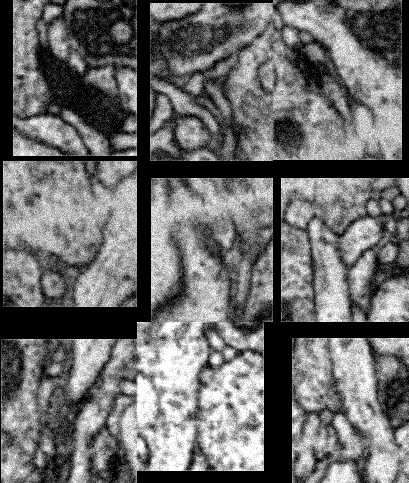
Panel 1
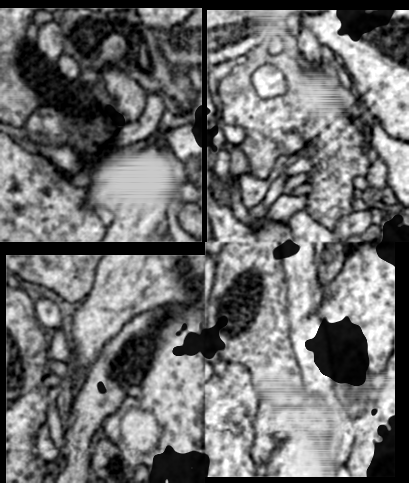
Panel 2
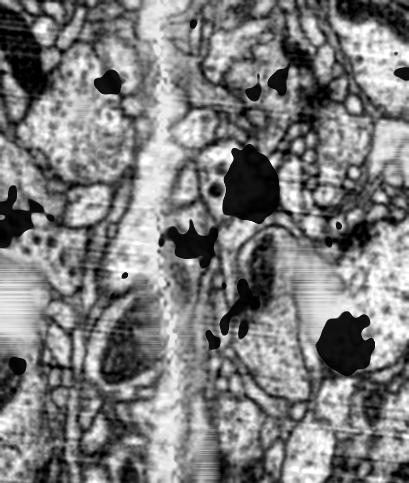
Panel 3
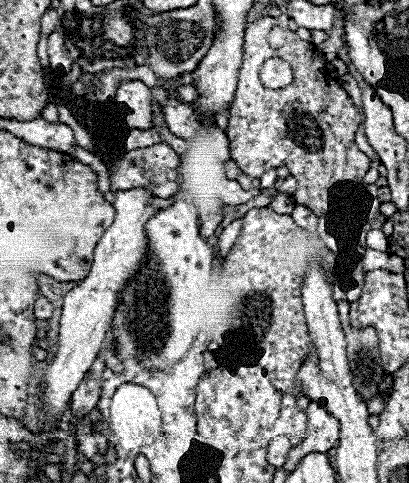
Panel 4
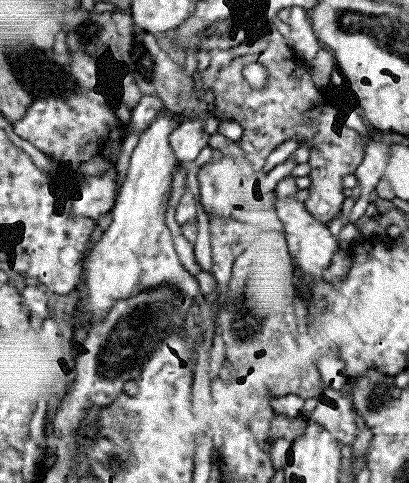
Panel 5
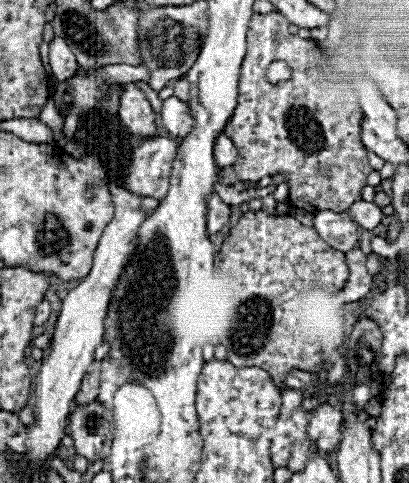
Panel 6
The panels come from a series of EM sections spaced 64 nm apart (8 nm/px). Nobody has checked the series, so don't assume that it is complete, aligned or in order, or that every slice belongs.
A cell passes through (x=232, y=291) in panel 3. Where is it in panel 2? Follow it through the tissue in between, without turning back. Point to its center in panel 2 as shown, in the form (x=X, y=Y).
(x=235, y=241)

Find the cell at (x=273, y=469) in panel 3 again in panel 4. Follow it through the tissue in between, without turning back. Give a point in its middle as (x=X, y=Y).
(x=278, y=450)

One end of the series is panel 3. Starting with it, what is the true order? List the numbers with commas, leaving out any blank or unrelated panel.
3, 5, 2, 1, 4, 6

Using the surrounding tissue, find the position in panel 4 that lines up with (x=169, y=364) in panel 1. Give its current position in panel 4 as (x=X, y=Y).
(x=170, y=379)

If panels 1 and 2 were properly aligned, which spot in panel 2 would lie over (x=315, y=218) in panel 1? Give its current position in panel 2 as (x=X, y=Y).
(x=302, y=214)

